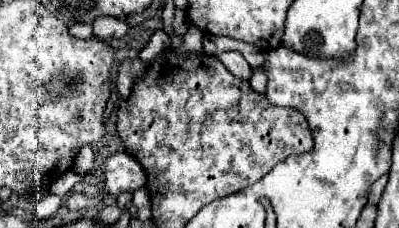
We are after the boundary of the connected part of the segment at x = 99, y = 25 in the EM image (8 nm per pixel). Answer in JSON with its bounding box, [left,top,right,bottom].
[93,16,129,40]

